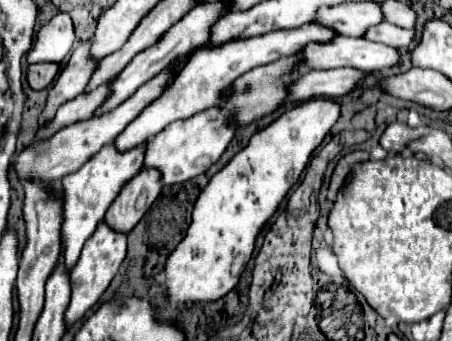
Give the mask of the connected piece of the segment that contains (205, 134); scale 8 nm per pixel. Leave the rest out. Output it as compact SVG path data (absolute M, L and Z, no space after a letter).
M219 107L207 109L207 113L199 113L199 117L191 117L191 121L177 121L175 125L167 125L163 133L155 135L147 145L145 167L157 167L163 173L163 183L173 185L205 173L227 149L237 129L231 125L219 125Z

